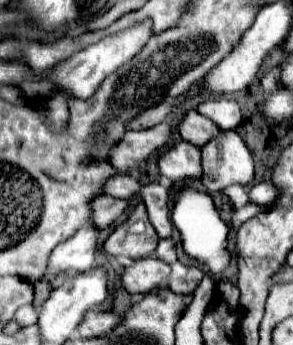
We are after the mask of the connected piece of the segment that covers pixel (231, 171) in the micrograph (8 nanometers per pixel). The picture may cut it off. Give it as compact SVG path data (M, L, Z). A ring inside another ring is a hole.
M227 130L213 138L203 150L203 186L215 194L233 184L249 184L253 180L253 156L237 132Z

